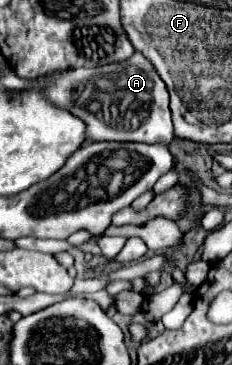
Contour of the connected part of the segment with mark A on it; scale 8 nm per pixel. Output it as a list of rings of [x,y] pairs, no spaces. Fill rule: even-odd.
[[[135,52],[127,62],[115,62],[91,70],[89,68],[67,70],[51,76],[53,76],[53,86],[33,88],[33,90],[41,90],[49,100],[59,104],[61,108],[75,112],[75,116],[79,116],[87,124],[89,140],[119,140],[119,142],[145,142],[145,144],[173,142],[175,134],[171,124],[167,86],[159,78],[153,64],[143,54]],[[113,102],[117,102],[117,112],[109,112]]]

